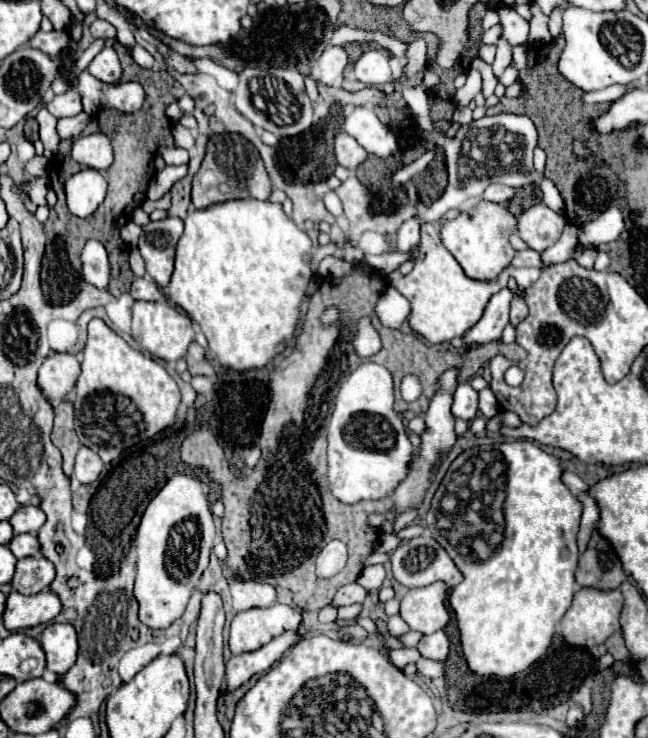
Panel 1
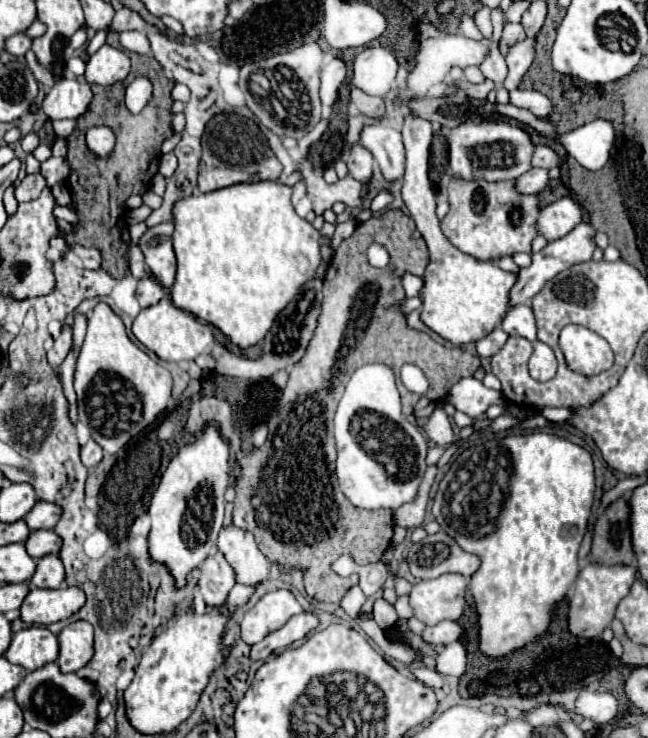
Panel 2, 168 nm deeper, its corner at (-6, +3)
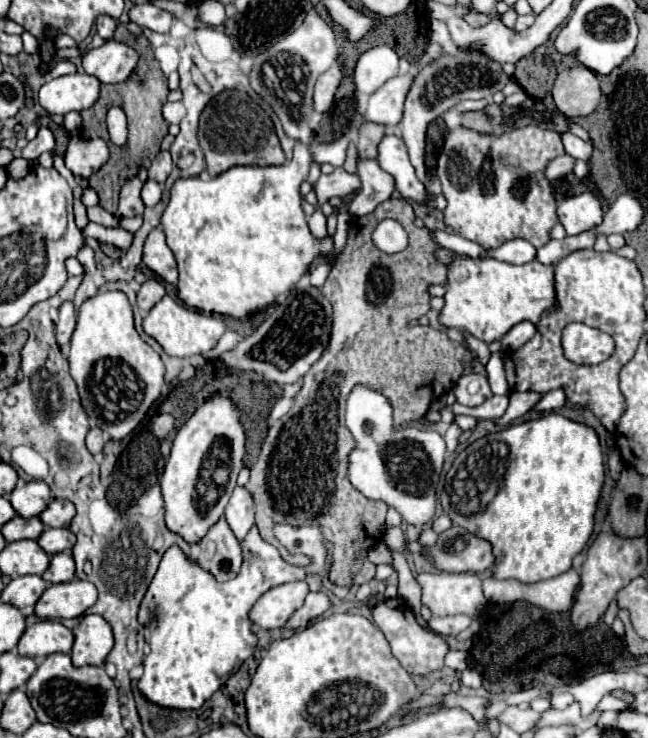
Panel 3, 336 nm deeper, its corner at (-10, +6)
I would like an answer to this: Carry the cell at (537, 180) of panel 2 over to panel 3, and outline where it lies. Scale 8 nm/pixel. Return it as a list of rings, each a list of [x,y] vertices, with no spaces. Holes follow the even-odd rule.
[[[561,155],[561,157],[553,159],[549,163],[549,167],[547,167],[547,179],[549,181],[555,181],[555,179],[565,177],[567,173],[571,173],[573,165],[575,165],[575,159],[571,155]]]

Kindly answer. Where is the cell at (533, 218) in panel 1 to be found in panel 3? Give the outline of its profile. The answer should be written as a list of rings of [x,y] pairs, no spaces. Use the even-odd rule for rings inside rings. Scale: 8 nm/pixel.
[[[587,191],[577,197],[567,197],[559,203],[557,209],[559,221],[563,223],[567,235],[579,235],[589,231],[603,221],[603,207],[595,193]]]

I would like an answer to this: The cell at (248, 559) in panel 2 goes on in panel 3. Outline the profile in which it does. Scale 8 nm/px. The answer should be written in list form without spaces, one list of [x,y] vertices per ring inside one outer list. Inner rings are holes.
[[[241,485],[235,487],[235,491],[229,499],[229,505],[225,509],[225,519],[237,539],[243,539],[243,535],[247,535],[247,531],[253,527],[253,523],[255,523],[253,495],[245,487],[241,487]]]

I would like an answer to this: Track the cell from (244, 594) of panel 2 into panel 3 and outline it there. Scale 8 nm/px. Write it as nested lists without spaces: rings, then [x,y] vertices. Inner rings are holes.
[[[253,525],[253,529],[241,541],[241,551],[243,551],[243,567],[239,575],[227,583],[219,583],[199,563],[187,557],[179,549],[179,545],[171,545],[165,551],[159,563],[159,569],[153,581],[149,583],[139,607],[139,623],[147,629],[145,641],[151,649],[151,653],[145,657],[145,663],[143,663],[145,673],[139,679],[139,689],[153,703],[163,703],[163,707],[201,707],[213,693],[219,690],[221,685],[225,685],[231,673],[245,659],[253,655],[257,647],[257,635],[251,629],[253,623],[249,619],[249,611],[255,605],[255,601],[275,585],[321,573],[325,569],[325,557],[327,557],[327,551],[319,551],[317,557],[309,555],[313,559],[309,567],[293,567],[279,555],[275,547],[271,547],[259,537],[257,525]]]

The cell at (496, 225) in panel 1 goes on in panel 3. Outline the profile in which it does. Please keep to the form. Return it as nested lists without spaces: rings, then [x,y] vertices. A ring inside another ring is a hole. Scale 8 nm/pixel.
[[[535,125],[521,127],[503,135],[477,133],[467,127],[449,131],[437,159],[437,177],[447,199],[447,207],[443,211],[445,225],[457,235],[475,241],[485,249],[499,247],[511,239],[525,239],[533,247],[543,247],[551,239],[551,227],[557,223],[557,203],[551,193],[551,183],[545,177],[545,167],[551,163],[551,159],[563,153],[565,149],[561,135]]]

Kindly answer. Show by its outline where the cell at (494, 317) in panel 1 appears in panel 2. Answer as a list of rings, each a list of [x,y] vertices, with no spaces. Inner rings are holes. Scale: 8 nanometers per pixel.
[[[581,222],[577,224],[567,236],[555,240],[555,242],[549,242],[541,252],[533,254],[533,264],[527,266],[527,268],[521,268],[519,276],[517,276],[517,282],[515,286],[511,288],[509,292],[509,306],[517,306],[517,304],[527,304],[531,302],[531,298],[545,286],[545,282],[549,282],[553,276],[557,276],[559,272],[575,266],[575,264],[581,264],[581,262],[589,262],[591,260],[591,254],[595,250],[595,242],[593,242],[593,236],[595,236],[595,228],[587,222]]]

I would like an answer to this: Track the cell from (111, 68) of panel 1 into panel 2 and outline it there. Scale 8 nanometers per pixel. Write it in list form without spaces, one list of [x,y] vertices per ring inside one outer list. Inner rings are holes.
[[[109,44],[99,48],[95,54],[89,56],[85,78],[89,84],[109,86],[127,78],[131,70],[129,56],[123,50],[117,50]]]

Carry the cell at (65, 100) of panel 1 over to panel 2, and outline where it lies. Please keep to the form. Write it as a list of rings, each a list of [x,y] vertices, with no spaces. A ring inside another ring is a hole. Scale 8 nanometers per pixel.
[[[73,78],[59,80],[47,98],[43,100],[43,112],[51,120],[59,118],[79,118],[91,104],[91,88],[89,84],[79,84]]]

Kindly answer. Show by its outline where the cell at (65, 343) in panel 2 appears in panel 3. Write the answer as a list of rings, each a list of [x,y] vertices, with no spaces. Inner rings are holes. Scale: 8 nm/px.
[[[65,301],[61,307],[59,307],[59,321],[57,321],[57,327],[55,327],[55,335],[57,335],[57,343],[59,345],[67,345],[71,335],[73,335],[73,329],[75,329],[75,307],[71,301]]]

